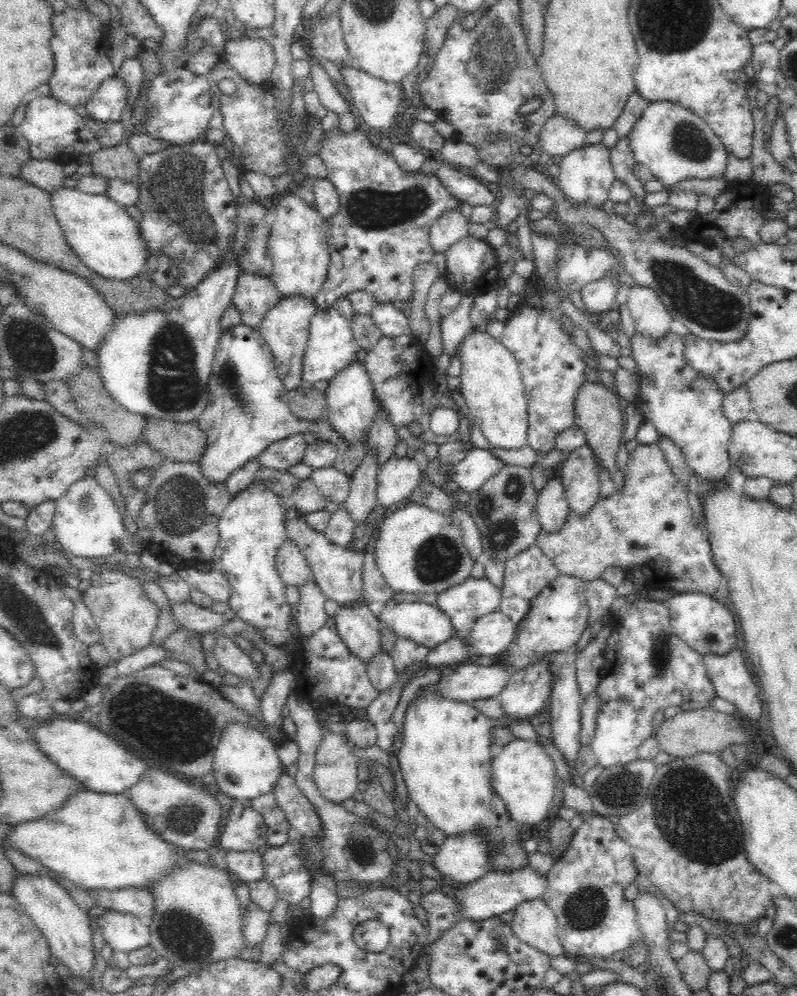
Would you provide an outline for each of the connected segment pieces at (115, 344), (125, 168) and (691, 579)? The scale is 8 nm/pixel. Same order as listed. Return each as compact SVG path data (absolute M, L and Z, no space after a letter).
M232 262L232 264L224 264L222 268L210 271L194 288L191 288L191 291L185 296L182 296L182 298L171 298L162 311L151 311L141 316L127 315L122 318L117 317L113 330L101 345L100 350L98 350L100 365L96 372L101 377L105 389L124 410L127 410L130 414L139 414L139 416L145 419L150 417L168 422L179 422L180 424L190 424L190 422L195 422L202 416L204 408L208 406L208 382L212 375L218 340L222 334L220 320L226 308L232 304L236 277L240 271L242 271L241 268L238 268L235 262Z
M126 139L116 146L101 147L89 155L94 175L104 176L110 180L118 178L133 182L140 174L139 156L132 152Z
M656 444L638 445L634 452L629 454L629 460L623 470L623 485L620 489L612 492L605 498L599 498L584 514L578 514L572 509L568 509L565 521L555 530L546 531L540 527L536 533L535 545L552 561L552 564L558 569L559 574L564 576L578 578L584 581L592 581L602 578L603 574L610 568L621 568L626 574L628 571L638 570L644 579L646 592L652 590L671 590L674 594L684 594L686 592L695 592L712 596L716 594L720 584L722 584L721 574L715 568L712 562L712 553L707 539L706 532L696 523L694 512L688 503L688 495L682 482L675 477L671 471L669 464L666 462L662 451L658 449Z

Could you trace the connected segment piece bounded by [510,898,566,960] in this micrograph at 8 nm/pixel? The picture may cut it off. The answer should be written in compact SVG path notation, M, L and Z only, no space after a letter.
M542 898L524 902L516 910L511 921L514 934L528 946L534 947L550 960L566 956L559 941L557 921L554 913Z

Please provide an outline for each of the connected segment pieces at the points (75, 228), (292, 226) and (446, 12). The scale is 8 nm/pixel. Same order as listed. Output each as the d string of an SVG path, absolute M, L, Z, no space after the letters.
M64 186L58 188L56 192L52 192L50 198L52 199L54 214L58 217L58 221L60 221L66 240L88 268L104 278L123 280L124 282L136 278L142 272L147 272L148 243L146 243L146 239L144 239L144 235L140 231L139 222L128 215L125 207L121 207L114 202L107 194L86 194L80 192L77 188L67 188Z
M294 190L282 194L276 204L275 215L271 218L267 247L273 262L269 277L274 281L281 297L298 294L313 300L326 280L330 255L323 229L324 221L316 207L306 203Z
M446 3L438 7L435 13L427 19L425 46L428 46L429 56L431 58L442 48L448 30L450 30L454 22L458 20L459 15L460 12L458 9Z

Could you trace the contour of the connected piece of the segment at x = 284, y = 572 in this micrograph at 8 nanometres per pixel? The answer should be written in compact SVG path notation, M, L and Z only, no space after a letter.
M286 540L276 554L276 568L282 584L302 588L308 583L313 574L303 552L295 542Z

